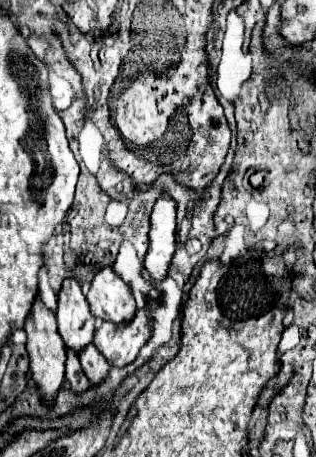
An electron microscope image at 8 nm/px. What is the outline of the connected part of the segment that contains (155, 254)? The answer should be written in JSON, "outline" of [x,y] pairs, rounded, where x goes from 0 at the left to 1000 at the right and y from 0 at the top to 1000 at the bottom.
{"outline":[[[513,429],[475,473],[475,547],[456,582],[481,608],[481,626],[500,630],[532,600],[532,582],[557,551],[557,446],[538,429]]]}

